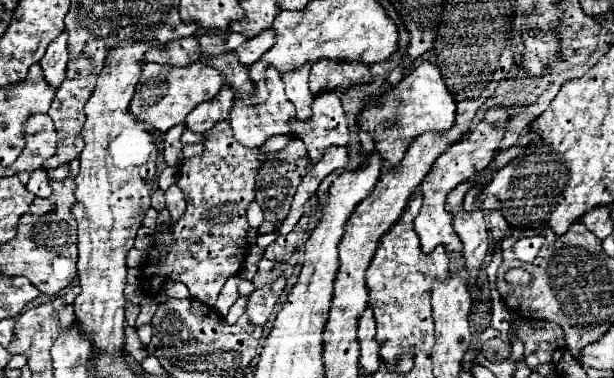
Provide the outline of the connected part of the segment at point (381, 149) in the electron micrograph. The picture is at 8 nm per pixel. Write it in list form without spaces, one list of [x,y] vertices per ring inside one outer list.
[[[423,60],[403,80],[399,80],[399,84],[383,88],[383,92],[379,92],[373,98],[365,98],[363,110],[357,114],[359,128],[371,134],[375,150],[391,166],[399,164],[403,152],[407,150],[407,146],[415,136],[429,130],[447,132],[453,126],[453,120],[455,120],[455,100],[449,94],[439,74],[439,68],[429,60]]]

